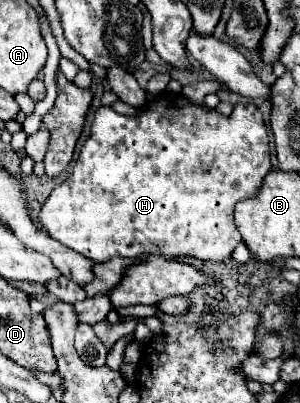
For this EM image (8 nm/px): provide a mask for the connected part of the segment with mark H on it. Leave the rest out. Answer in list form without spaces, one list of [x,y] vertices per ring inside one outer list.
[[[162,93],[162,95],[146,101],[146,105],[142,109],[138,109],[136,115],[122,117],[116,111],[112,111],[110,107],[98,107],[96,109],[94,123],[92,123],[92,129],[90,129],[90,137],[86,139],[86,143],[80,151],[80,157],[74,165],[74,171],[60,185],[54,187],[54,191],[50,193],[46,203],[42,205],[40,221],[42,221],[42,229],[46,229],[50,237],[54,237],[62,245],[82,253],[84,257],[92,259],[94,263],[104,263],[104,261],[110,261],[112,257],[140,257],[140,255],[152,255],[152,253],[166,255],[170,259],[190,255],[190,257],[196,257],[196,259],[202,259],[202,261],[222,263],[226,257],[232,255],[236,245],[242,241],[242,237],[240,237],[240,233],[234,225],[234,205],[238,201],[256,197],[258,189],[262,187],[262,181],[264,181],[266,173],[270,173],[270,171],[272,171],[272,167],[270,167],[268,131],[266,131],[262,113],[254,103],[238,103],[238,105],[234,105],[232,115],[224,117],[216,109],[206,109],[202,105],[192,103],[182,93],[180,95]]]

